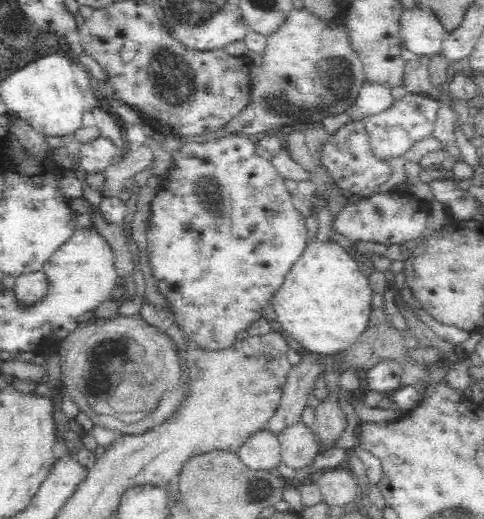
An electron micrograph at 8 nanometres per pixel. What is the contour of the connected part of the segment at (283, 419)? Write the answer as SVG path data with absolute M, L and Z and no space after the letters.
M301 360L295 364L287 376L287 383L283 388L281 403L272 419L264 428L273 434L282 432L286 426L296 424L302 420L303 412L308 407L308 394L314 390L316 378L326 373L321 364Z

